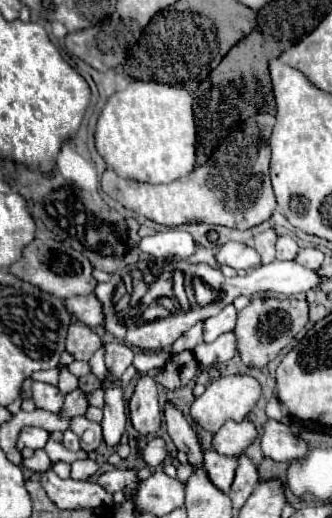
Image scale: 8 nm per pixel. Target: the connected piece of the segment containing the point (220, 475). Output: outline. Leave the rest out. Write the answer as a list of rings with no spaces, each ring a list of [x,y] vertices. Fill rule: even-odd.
[[[206,450],[204,452],[204,470],[210,478],[210,482],[222,490],[224,494],[228,494],[232,480],[234,480],[234,470],[236,470],[236,458],[228,458],[228,456],[220,456],[214,450]]]

